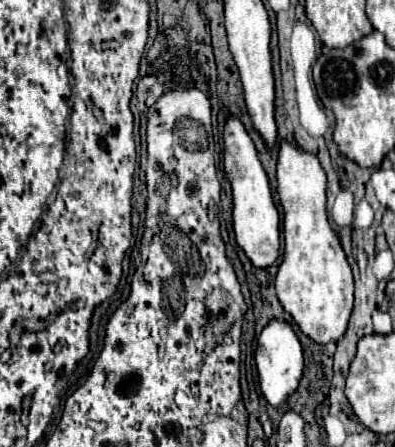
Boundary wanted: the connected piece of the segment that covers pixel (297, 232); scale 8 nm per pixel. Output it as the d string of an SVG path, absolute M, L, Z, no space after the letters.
M284 139L278 149L276 177L284 209L284 259L276 273L276 293L300 331L326 345L346 333L354 301L352 271L326 217L326 173L316 155L300 149L294 139Z

